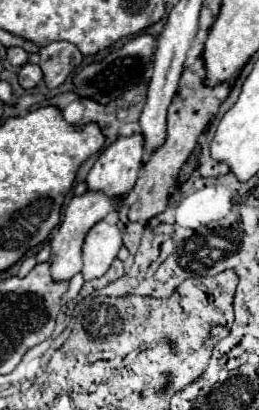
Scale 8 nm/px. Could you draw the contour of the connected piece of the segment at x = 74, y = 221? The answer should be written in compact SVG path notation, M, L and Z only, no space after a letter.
M84 193L80 197L72 197L72 201L68 203L66 211L64 211L64 219L60 223L60 227L52 233L50 237L50 275L56 283L60 281L70 281L76 273L80 273L82 269L82 243L86 233L94 227L94 223L102 221L110 211L118 211L120 203L106 197L104 193Z

